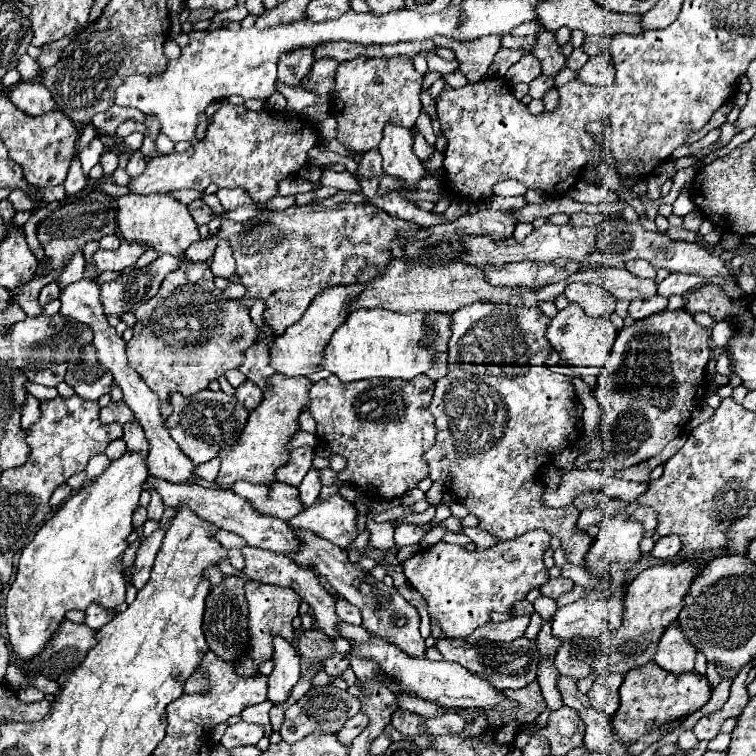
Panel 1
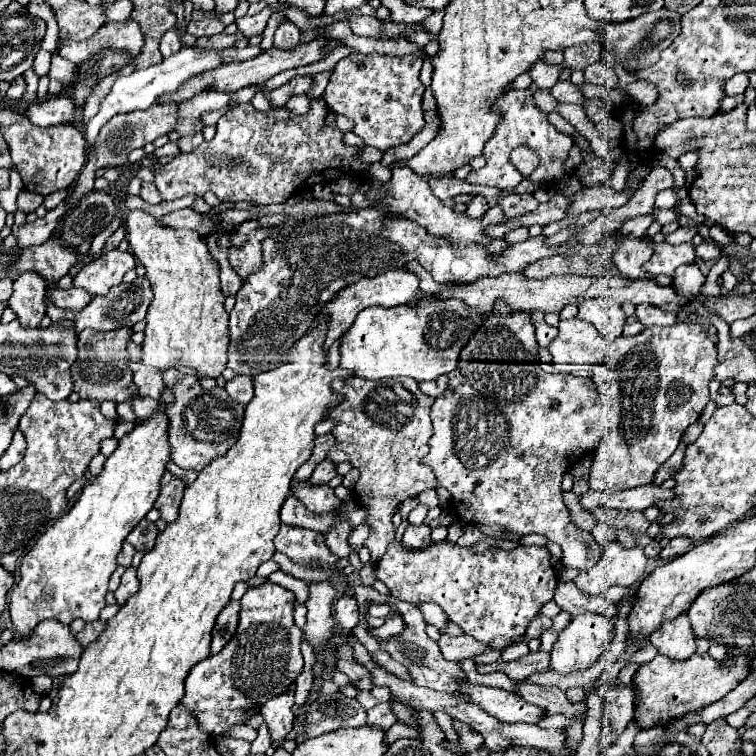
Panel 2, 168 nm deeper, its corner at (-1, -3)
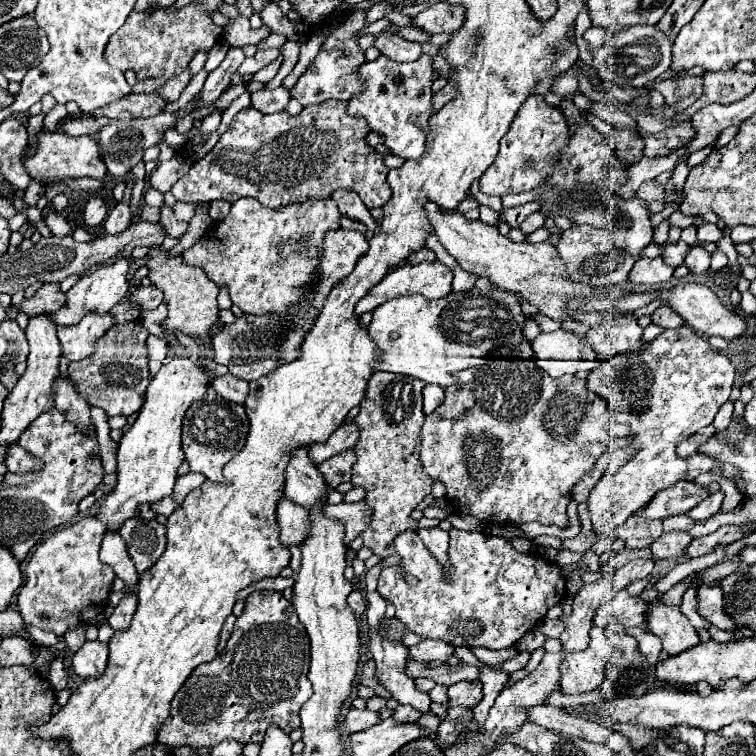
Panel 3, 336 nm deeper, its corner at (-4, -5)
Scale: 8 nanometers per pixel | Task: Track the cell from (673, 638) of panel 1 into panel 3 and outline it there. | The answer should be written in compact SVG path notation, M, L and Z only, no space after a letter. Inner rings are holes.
M656 602L650 608L648 630L662 640L664 650L670 656L682 654L700 642L696 630L682 614L682 610L678 606L666 606L662 602Z

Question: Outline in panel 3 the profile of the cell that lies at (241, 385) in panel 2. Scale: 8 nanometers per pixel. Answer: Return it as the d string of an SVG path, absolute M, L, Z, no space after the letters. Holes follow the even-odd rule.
M232 374L216 376L216 380L212 382L212 386L216 388L216 392L220 396L224 396L224 400L232 400L236 404L244 404L246 394L248 394L248 382L236 378Z

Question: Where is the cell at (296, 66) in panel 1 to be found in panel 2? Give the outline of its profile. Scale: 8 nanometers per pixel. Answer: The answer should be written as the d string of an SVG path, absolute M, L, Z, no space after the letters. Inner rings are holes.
M283 20L279 24L279 28L275 30L275 42L273 42L273 46L275 48L283 48L283 50L293 50L295 46L299 46L299 38L301 38L299 28L293 22Z

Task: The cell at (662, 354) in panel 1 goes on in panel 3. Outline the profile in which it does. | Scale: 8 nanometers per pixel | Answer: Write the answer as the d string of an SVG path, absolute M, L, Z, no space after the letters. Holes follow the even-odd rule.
M688 324L676 328L676 330L664 330L658 338L644 344L638 350L622 352L620 356L614 356L610 360L612 368L606 380L588 380L588 390L600 394L610 410L616 414L616 420L630 426L632 432L632 444L636 448L636 454L616 472L604 472L598 484L592 488L588 498L588 512L592 520L592 530L598 538L600 534L608 536L616 526L620 526L630 514L640 510L648 500L654 496L654 492L664 490L686 474L686 460L676 454L676 444L686 440L690 434L696 434L702 426L712 424L716 412L720 406L730 398L736 374L730 358L716 352L704 338L700 338Z

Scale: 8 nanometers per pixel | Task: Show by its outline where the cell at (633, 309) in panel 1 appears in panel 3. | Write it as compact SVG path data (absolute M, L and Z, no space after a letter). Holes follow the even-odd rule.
M660 306L652 314L652 322L662 328L680 328L684 324L684 320L676 312L672 312L672 308L668 308L668 306Z

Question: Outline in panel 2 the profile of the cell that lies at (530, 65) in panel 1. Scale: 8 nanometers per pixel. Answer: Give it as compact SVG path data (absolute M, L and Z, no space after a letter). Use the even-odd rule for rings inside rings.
M537 62L537 66L533 66L529 70L533 82L537 84L537 88L547 88L551 90L555 86L555 82L559 80L559 74L561 74L561 66L551 66L551 64L545 64L545 62Z

